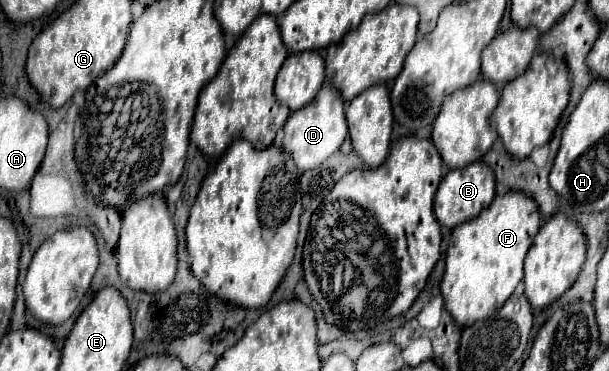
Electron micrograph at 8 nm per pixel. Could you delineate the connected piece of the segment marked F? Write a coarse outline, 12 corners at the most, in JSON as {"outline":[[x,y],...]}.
{"outline":[[495,196],[453,228],[441,278],[459,326],[523,278],[537,204]]}

